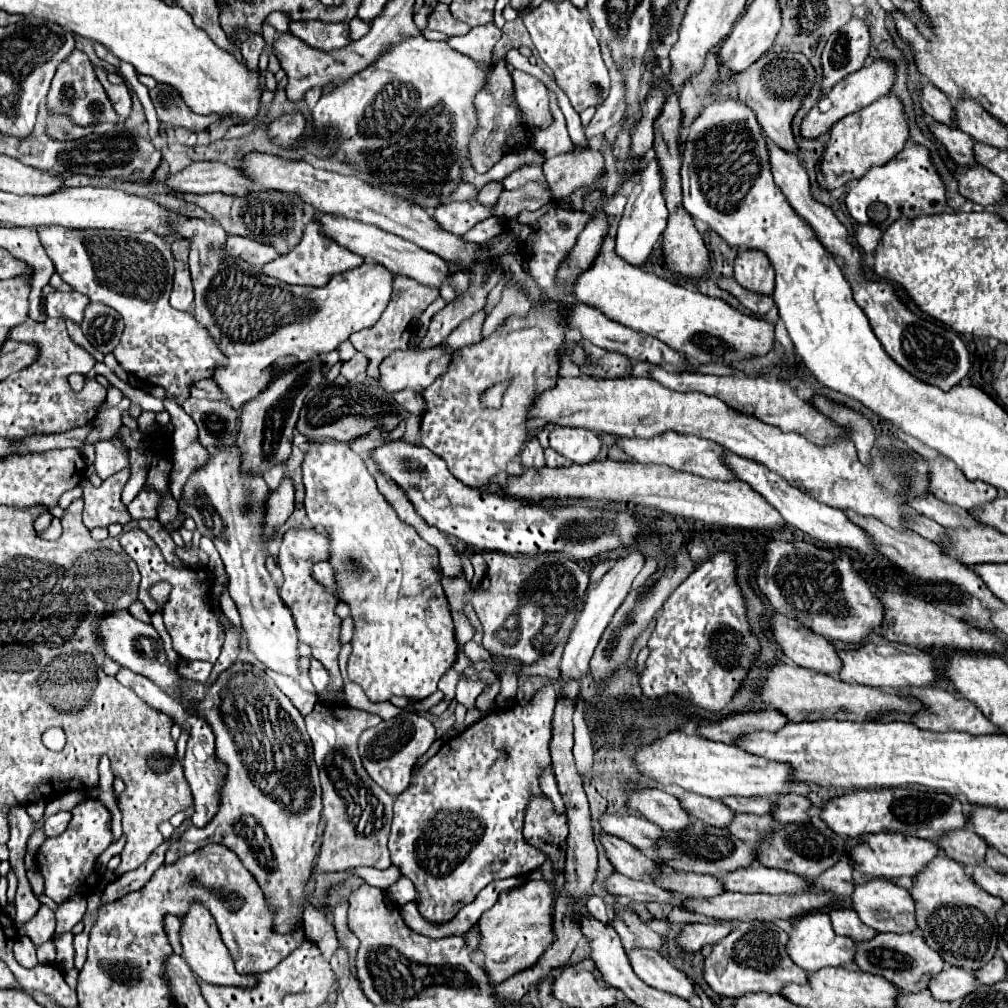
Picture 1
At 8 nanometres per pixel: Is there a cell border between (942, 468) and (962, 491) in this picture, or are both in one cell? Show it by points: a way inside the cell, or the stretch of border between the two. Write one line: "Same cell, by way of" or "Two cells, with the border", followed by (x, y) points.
Same cell, by way of (948, 482)

